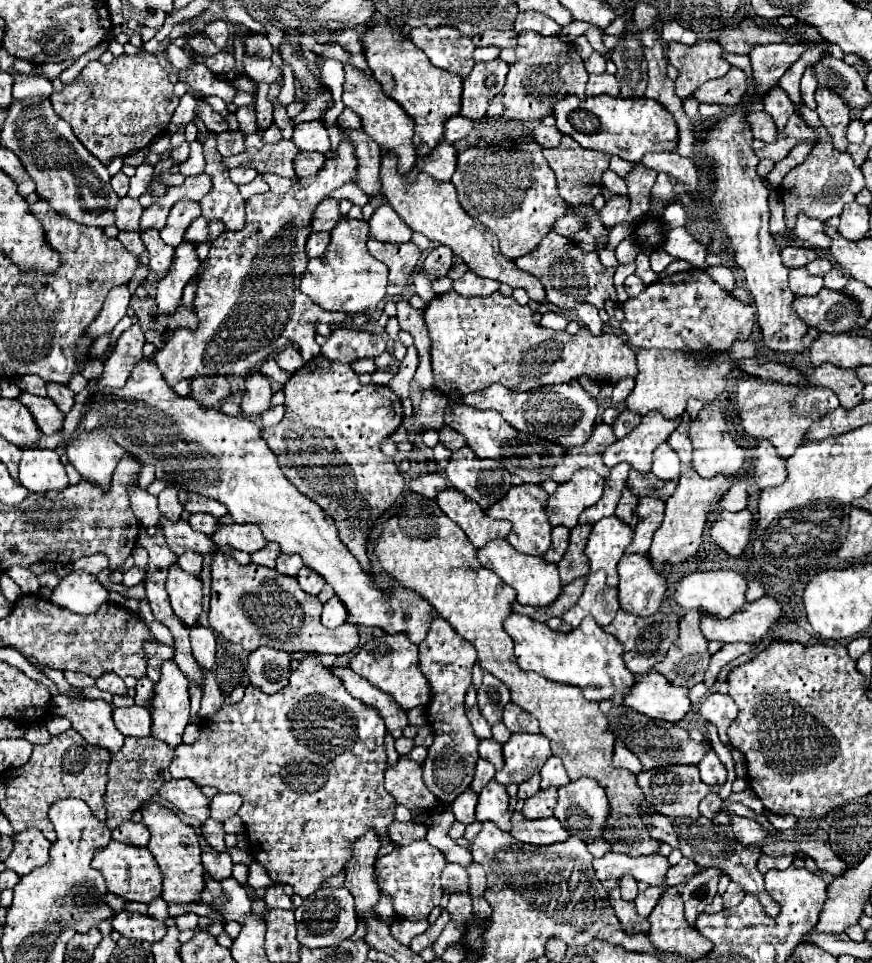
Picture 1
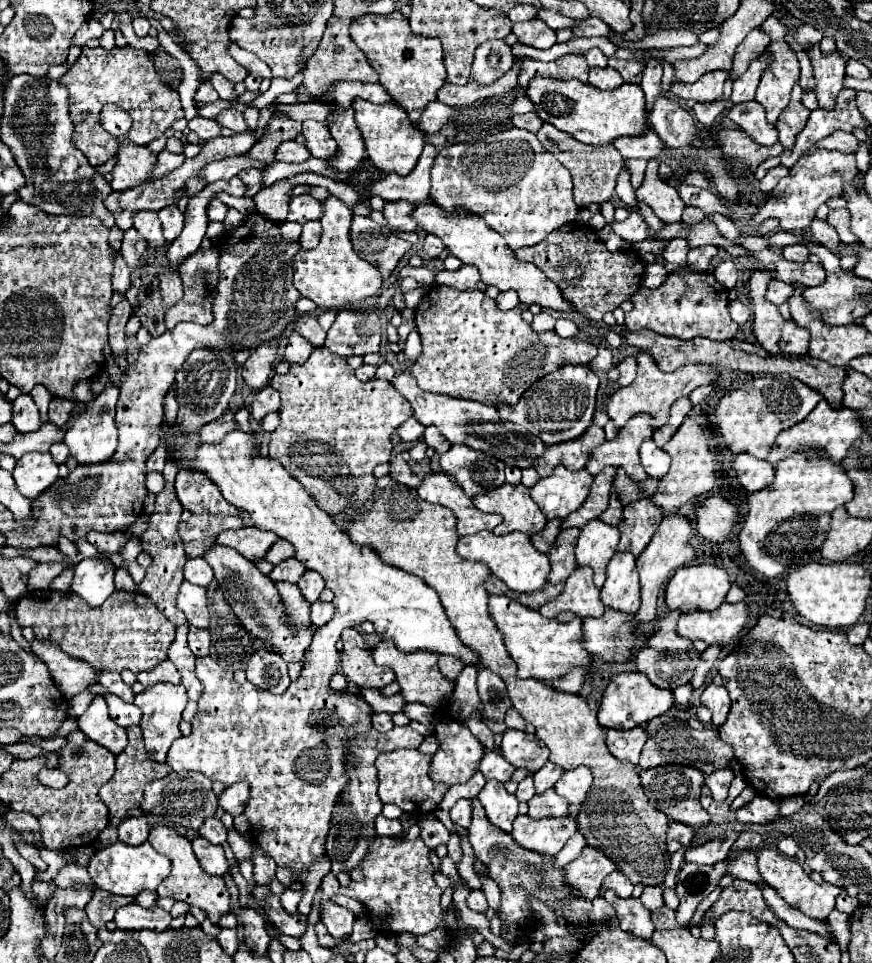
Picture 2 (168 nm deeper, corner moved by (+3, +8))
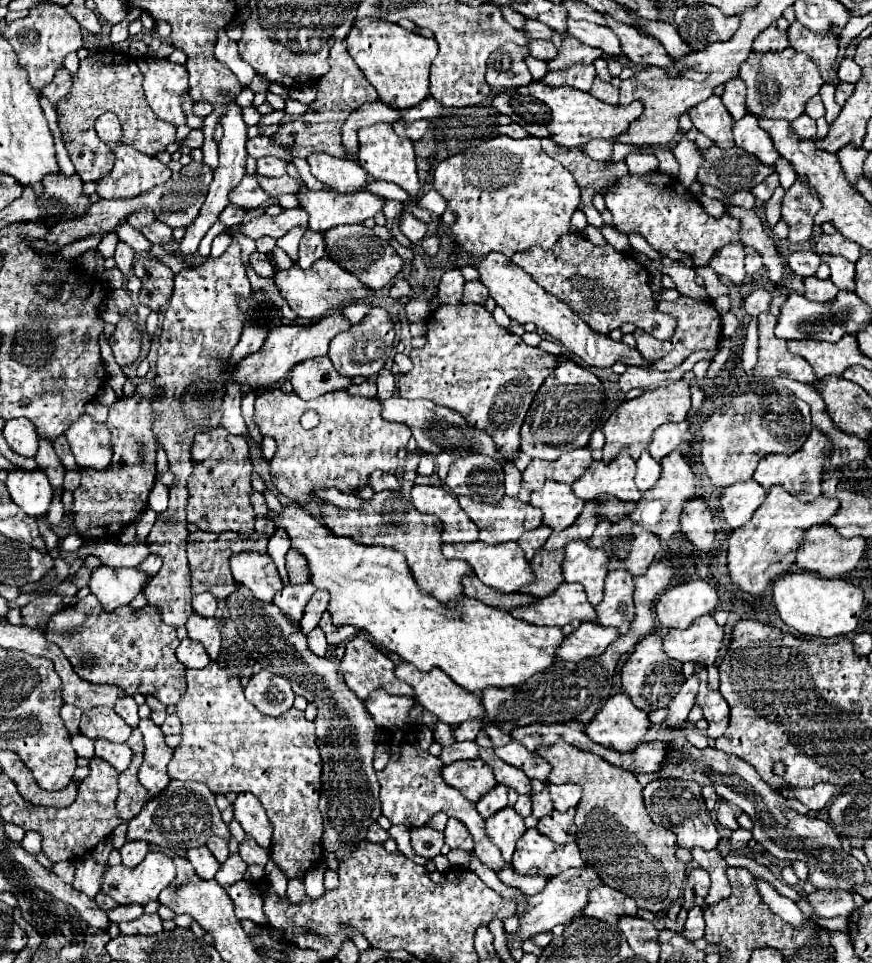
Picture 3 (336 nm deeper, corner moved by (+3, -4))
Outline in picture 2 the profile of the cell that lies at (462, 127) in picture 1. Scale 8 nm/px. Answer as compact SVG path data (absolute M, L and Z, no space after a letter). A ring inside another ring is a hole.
M433 101L425 107L417 127L425 133L439 133L441 127L451 119L453 111L455 109L449 109L449 105L441 105L441 101Z

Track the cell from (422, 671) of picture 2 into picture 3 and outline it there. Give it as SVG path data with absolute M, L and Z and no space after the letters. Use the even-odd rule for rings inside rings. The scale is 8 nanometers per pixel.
M401 661L401 663L397 665L397 669L395 669L395 675L397 675L401 681L409 683L409 685L415 689L415 693L417 693L417 695L415 695L415 701L417 701L423 709L431 711L435 717L439 717L439 721L443 721L443 723L447 723L447 725L451 725L451 727L457 727L457 725L461 725L461 723L467 721L467 719L481 719L481 721L483 721L483 717L485 717L485 707L483 707L483 703L481 703L481 697L475 695L475 693L471 693L471 691L467 691L467 689L463 689L463 687L459 687L459 685L457 685L455 681L451 681L451 677L449 677L447 673L443 673L441 669L431 669L431 671L423 673L423 671L419 671L415 665Z

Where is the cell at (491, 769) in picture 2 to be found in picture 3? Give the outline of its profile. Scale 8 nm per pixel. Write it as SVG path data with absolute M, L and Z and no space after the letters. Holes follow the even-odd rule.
M505 785L493 787L489 793L485 793L481 797L481 801L475 807L477 807L477 811L481 813L483 819L489 819L493 813L507 807L507 787Z

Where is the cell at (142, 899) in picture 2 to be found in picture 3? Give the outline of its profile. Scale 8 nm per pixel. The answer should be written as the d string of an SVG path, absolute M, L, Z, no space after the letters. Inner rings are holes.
M117 905L115 909L111 909L107 913L109 921L113 923L121 923L121 921L133 921L137 917L143 915L143 907L141 905Z

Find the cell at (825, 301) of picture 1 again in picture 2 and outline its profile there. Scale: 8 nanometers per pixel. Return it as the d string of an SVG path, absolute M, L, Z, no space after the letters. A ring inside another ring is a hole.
M773 279L773 281L769 283L769 287L767 287L767 295L765 295L765 297L767 297L771 303L775 303L775 305L783 305L783 303L787 303L787 301L791 299L793 291L795 291L793 285L783 283L783 281L779 281L779 279Z

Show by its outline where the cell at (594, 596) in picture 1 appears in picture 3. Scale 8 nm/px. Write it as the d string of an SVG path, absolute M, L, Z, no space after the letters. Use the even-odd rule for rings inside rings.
M561 583L549 597L537 599L521 609L511 609L509 613L515 619L551 627L563 627L573 619L595 621L597 617L595 607L587 601L585 591L577 583Z

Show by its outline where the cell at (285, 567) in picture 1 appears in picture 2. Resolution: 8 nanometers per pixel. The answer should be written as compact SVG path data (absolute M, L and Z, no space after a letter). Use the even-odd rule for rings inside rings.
M291 557L289 561L281 561L279 565L275 565L275 569L269 573L269 577L273 581L289 581L289 583L297 583L299 577L303 575L305 565L301 565L295 557Z

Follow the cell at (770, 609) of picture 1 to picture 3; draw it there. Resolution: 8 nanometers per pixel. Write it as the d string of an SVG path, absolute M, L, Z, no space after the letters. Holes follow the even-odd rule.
M703 615L699 619L695 619L687 629L671 629L665 637L663 637L663 649L665 653L679 661L679 663L699 663L699 665L713 665L719 657L721 651L721 641L723 641L723 627L719 627L715 623L715 619L711 615Z

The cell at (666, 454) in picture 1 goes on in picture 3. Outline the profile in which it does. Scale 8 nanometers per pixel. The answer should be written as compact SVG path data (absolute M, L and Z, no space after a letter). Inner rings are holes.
M643 451L639 461L637 461L637 475L635 475L635 485L639 491L651 489L661 475L661 465L649 455L649 451Z

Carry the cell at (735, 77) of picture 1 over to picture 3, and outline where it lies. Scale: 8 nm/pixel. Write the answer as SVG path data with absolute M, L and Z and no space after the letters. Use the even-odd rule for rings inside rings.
M777 25L761 31L761 35L755 37L753 53L767 53L767 51L781 51L789 47L789 39L785 31L779 31Z

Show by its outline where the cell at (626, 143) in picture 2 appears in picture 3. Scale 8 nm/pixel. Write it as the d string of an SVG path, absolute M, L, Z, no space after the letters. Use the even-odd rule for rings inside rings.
M591 141L589 145L581 145L581 151L585 151L589 157L597 161L605 161L611 157L613 145L609 141Z

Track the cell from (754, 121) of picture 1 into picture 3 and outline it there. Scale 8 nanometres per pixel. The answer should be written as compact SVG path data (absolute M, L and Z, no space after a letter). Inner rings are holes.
M747 113L743 119L735 121L733 125L733 135L735 135L735 145L745 149L747 153L755 155L761 163L765 165L775 165L775 161L781 157L775 147L771 137L759 127L757 117Z

